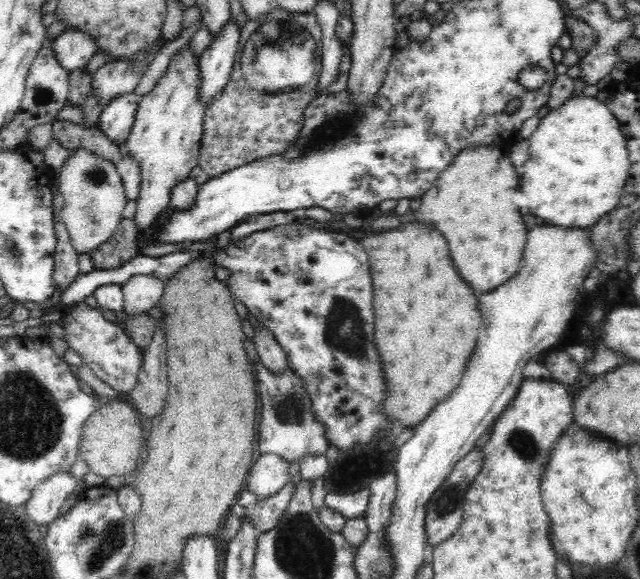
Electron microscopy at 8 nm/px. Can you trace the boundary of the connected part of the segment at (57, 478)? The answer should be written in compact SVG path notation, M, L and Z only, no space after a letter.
M58 470L50 473L42 482L39 482L29 500L25 511L29 520L37 525L48 525L55 520L60 513L61 506L67 497L74 492L77 486L76 479L68 470Z

